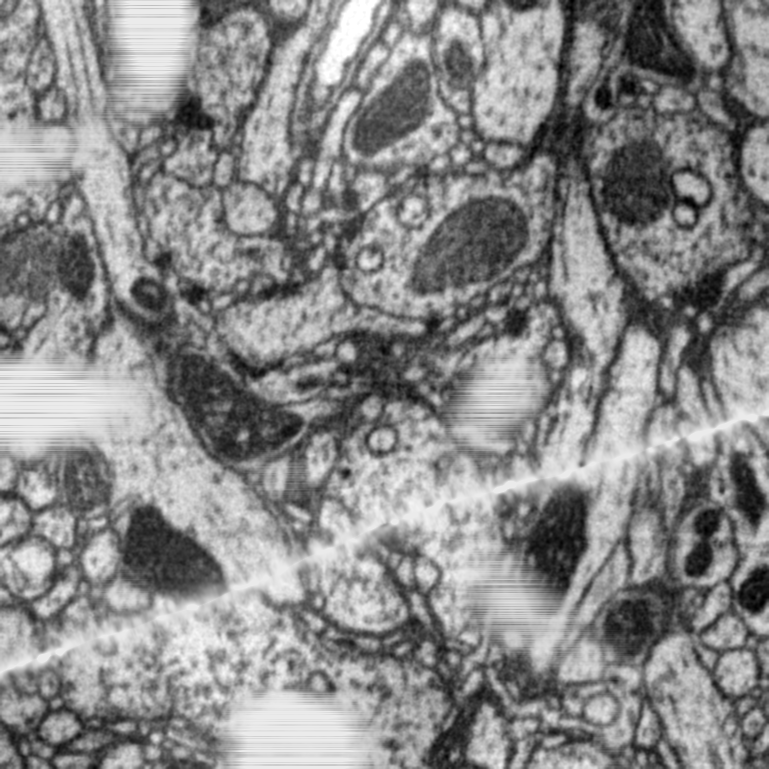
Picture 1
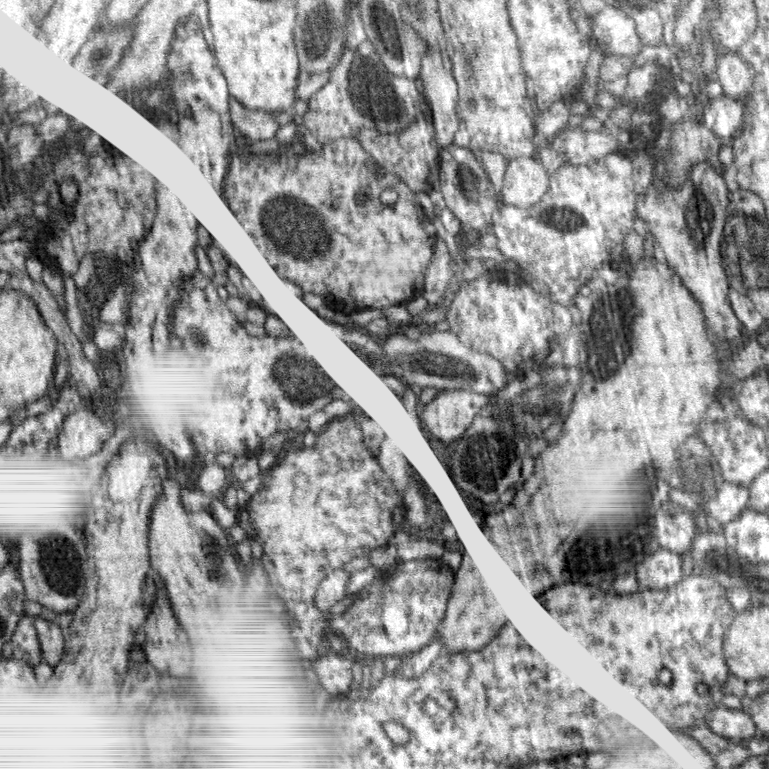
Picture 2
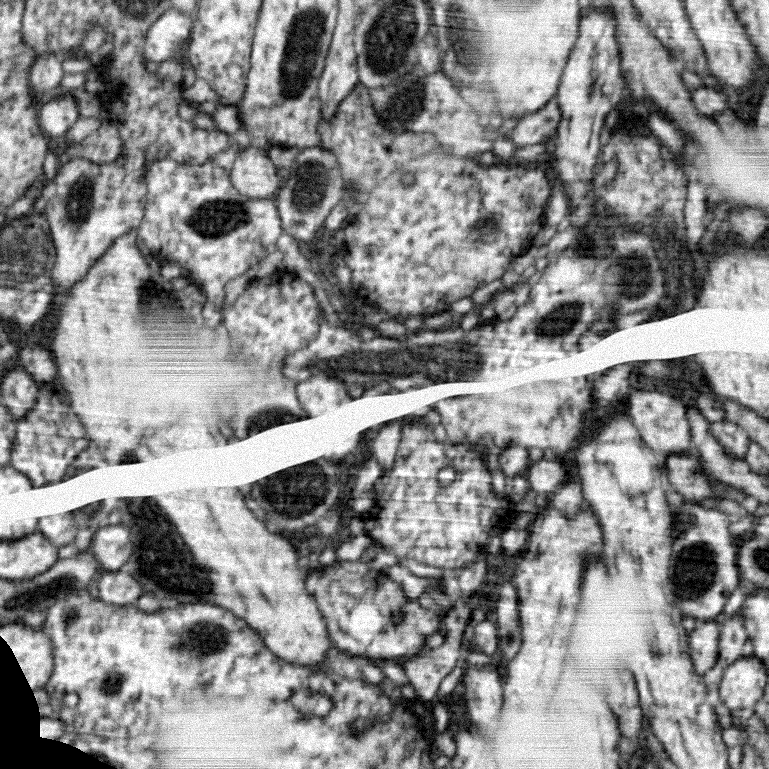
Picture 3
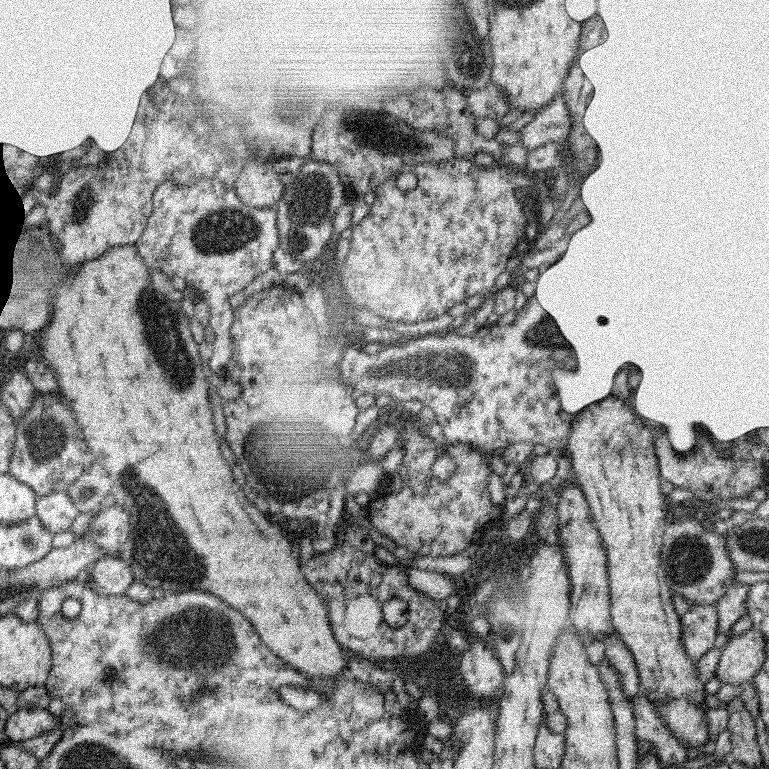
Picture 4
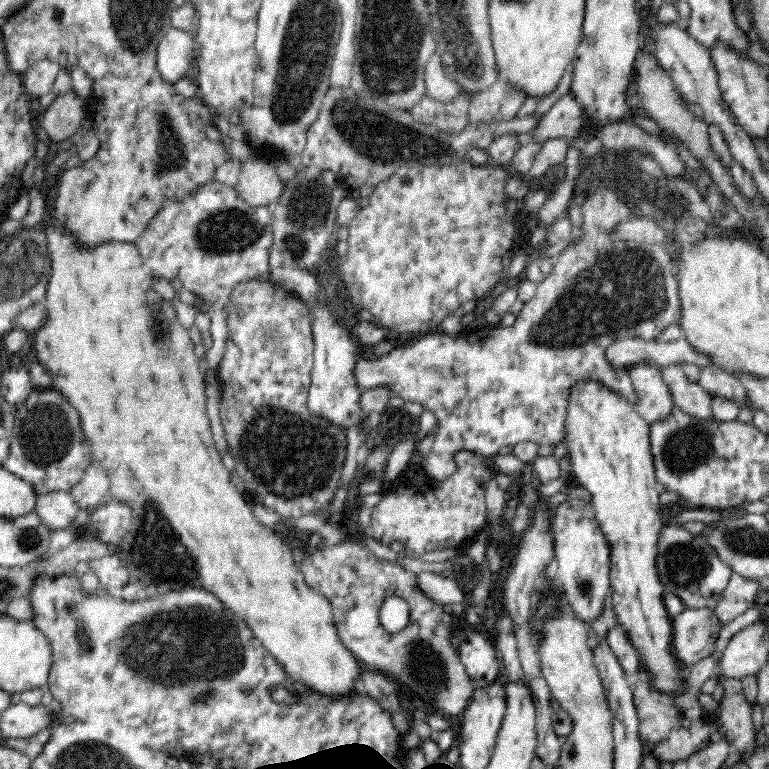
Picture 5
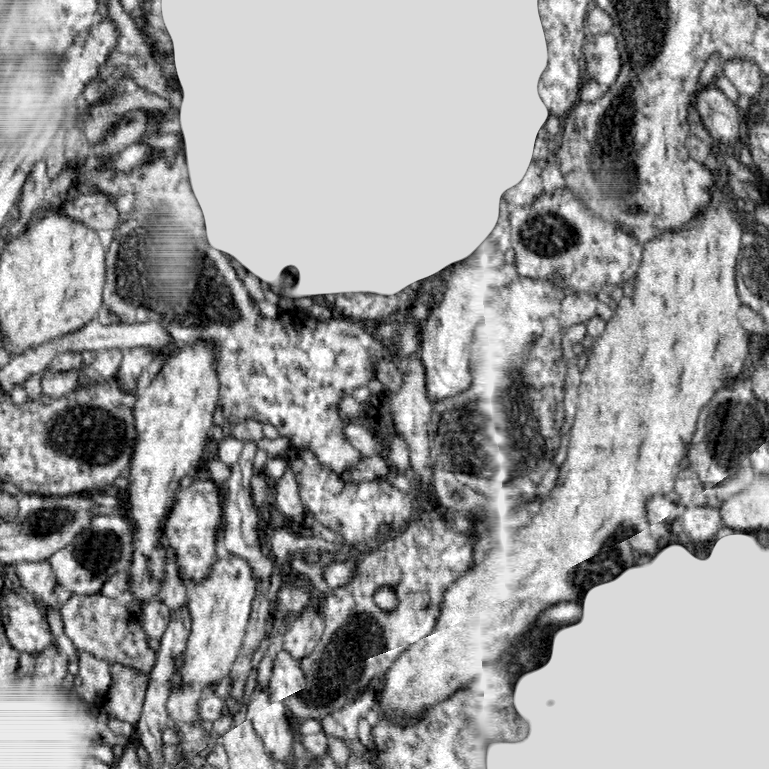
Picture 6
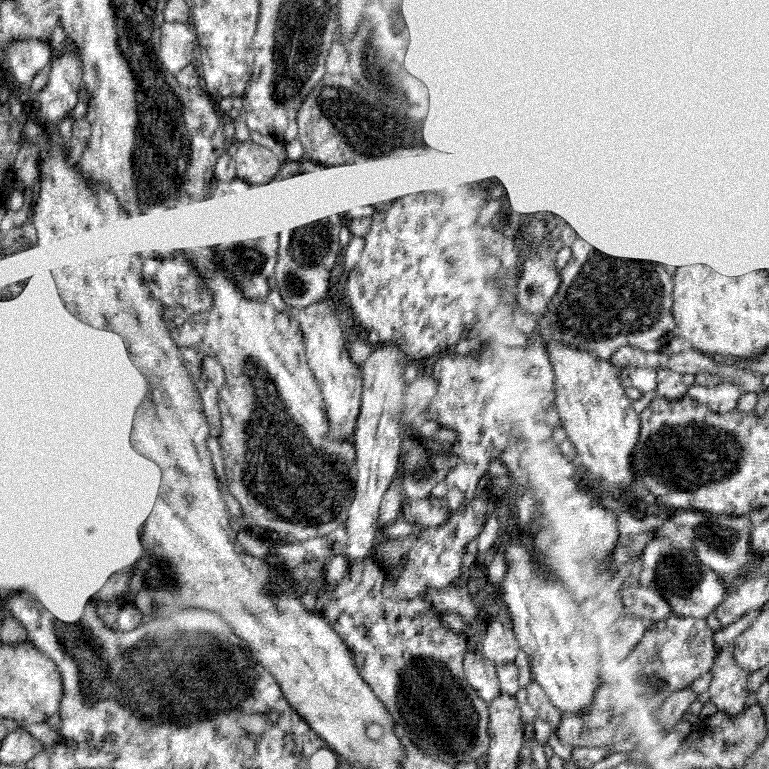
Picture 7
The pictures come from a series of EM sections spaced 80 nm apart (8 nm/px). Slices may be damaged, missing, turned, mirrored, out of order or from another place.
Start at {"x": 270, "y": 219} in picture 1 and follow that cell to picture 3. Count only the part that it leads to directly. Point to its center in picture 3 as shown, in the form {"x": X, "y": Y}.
{"x": 254, "y": 175}

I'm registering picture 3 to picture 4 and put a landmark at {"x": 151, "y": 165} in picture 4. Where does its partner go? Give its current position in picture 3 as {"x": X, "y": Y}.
{"x": 148, "y": 151}

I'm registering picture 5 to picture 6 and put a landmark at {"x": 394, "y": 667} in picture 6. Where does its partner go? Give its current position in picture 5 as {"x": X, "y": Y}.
{"x": 363, "y": 670}

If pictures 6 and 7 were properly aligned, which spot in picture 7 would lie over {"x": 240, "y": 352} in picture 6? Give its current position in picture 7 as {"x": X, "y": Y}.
{"x": 536, "y": 369}

